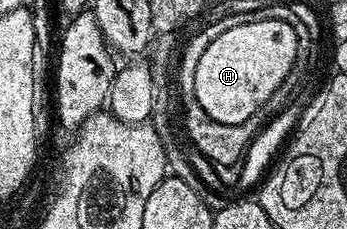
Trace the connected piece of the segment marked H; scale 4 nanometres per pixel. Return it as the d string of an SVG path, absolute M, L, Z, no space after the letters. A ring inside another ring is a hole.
M268 19L224 30L200 54L193 96L216 122L235 124L256 114L288 78L297 56L297 32L288 23Z

